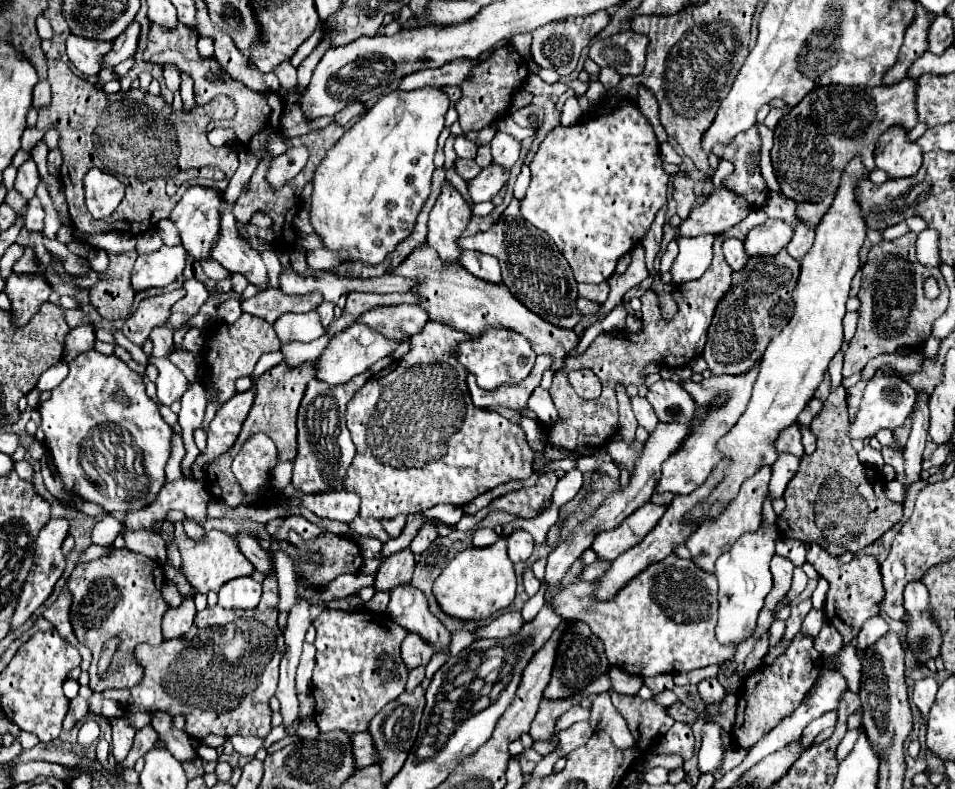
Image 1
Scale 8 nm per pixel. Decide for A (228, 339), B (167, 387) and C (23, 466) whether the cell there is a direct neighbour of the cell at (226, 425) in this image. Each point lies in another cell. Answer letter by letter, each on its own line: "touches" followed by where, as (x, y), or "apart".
A: touches (227, 400)
B: apart
C: apart

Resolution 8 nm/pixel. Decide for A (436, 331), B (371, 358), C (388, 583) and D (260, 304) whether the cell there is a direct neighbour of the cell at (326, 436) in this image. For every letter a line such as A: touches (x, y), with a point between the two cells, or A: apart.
A: touches (350, 432)
B: touches (337, 384)
C: apart
D: apart

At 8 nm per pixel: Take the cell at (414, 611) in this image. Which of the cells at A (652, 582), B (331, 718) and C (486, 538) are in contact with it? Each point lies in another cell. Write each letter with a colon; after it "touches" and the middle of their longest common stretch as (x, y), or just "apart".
A: apart
B: touches (397, 622)
C: apart

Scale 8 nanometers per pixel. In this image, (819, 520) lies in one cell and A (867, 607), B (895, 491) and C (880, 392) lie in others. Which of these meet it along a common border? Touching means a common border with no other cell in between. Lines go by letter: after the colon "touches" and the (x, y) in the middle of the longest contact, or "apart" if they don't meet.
A: touches (817, 543)
B: touches (888, 497)
C: touches (847, 431)

